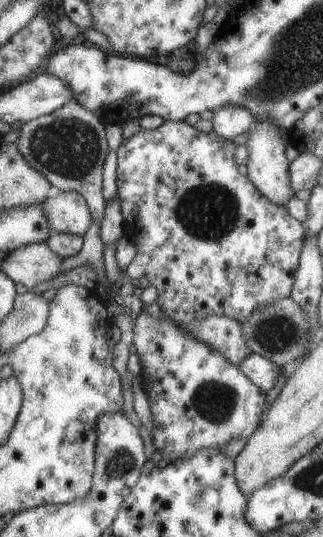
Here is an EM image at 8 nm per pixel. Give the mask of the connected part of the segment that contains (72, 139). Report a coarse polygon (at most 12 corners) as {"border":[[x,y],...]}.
{"border":[[70,99],[22,123],[16,146],[99,225],[105,125]]}

